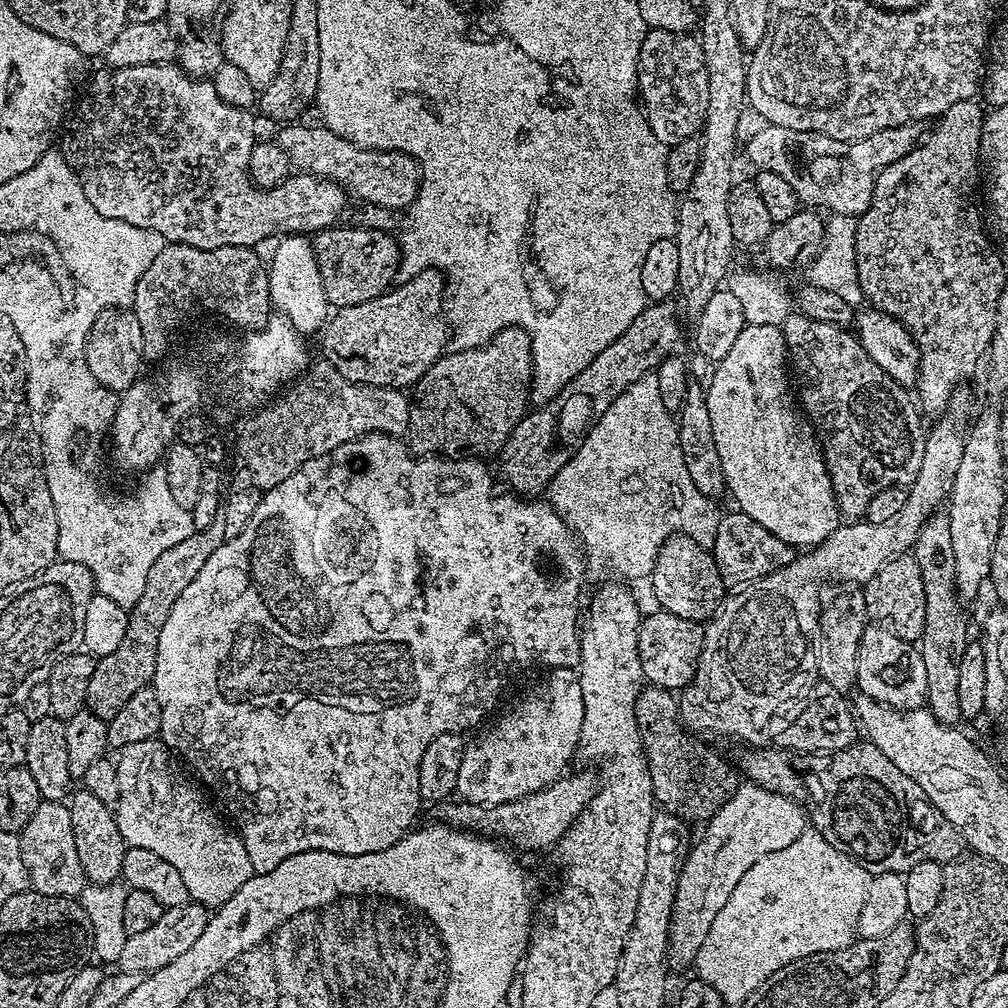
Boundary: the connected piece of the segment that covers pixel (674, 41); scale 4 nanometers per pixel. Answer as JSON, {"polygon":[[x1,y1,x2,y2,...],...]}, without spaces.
{"polygon":[[657,28,645,31,636,83,642,97,642,111,658,142,671,146,696,136,703,129,710,98,710,78,706,74,702,46,695,35]]}

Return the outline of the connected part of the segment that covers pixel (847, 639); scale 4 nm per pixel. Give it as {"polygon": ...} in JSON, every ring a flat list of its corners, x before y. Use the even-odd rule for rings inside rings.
{"polygon":[[863,591,840,592,832,601,825,603,819,611,819,623,814,633,812,650,817,658,817,674,834,690,842,693,849,691,856,683,856,659,858,646,869,623]]}

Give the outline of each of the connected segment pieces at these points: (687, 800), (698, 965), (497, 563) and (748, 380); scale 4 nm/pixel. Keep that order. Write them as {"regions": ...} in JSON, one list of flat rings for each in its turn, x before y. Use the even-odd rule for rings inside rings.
{"regions":[[[655,686,641,687,638,698,634,702,634,718,644,743,644,757,648,759,650,782,652,783,652,798,657,805,664,807,663,811,669,816,675,816,681,822,700,820,707,822,713,814,726,803,736,791,738,772,731,763,728,764,716,752,711,752,699,739,693,738,682,727,678,715,678,700,669,689]],[[805,830,798,839,790,842,790,846,786,846,786,850,778,850,776,853,769,855,763,861,759,872,760,884,755,880,755,875,749,874,740,879,738,886,734,886,734,890,730,894,726,906,722,906,718,918,714,918,714,922,710,926,710,934,706,938,704,945,698,950,694,961,694,969,696,968,695,975,699,979,705,980,710,986,714,986,714,990,718,990,718,994,724,1000,725,1005,728,1006,738,1006,755,988,762,986,762,982,766,982,766,978,770,978,770,974,774,974,782,966,786,966,798,958,806,958,810,954,848,947,858,932,856,923,864,905,868,881,870,879,868,872,862,870,862,866,858,866,858,862,854,862,846,854,834,850,834,846,830,846,830,842,826,842,826,838,822,838,822,834,818,834,815,830]],[[371,432,368,436,360,436,356,440,346,442,342,446,330,450,330,454,322,454,318,458,308,460,301,468,294,470,294,474,290,474,290,478,286,478,286,482,278,482,278,486,267,489,261,495,258,510,254,510,254,515,250,518,250,522,246,522,242,534,238,534,220,545,218,550,215,550,214,554,207,559,206,566,198,571,197,577,190,582,186,590,178,596,178,600,174,602,170,616,162,628,162,634,159,635,157,665,154,668,150,685,158,694,159,739,164,741,165,748,175,753,185,765,188,763,200,775,199,783,209,793,212,791,224,803,225,810,232,815,231,823,234,825,235,831,246,846,246,854,250,858,253,873,259,874,274,870,274,866,286,862,286,858,303,852,333,852,343,856,361,856,362,854,384,852,390,846,394,846,404,837,405,832,417,823,417,821,415,822,416,811,422,807,418,790,418,766,422,762,422,754,426,754,426,746,430,746,430,742,434,742,434,738,438,738,438,734,467,733,467,728,475,729,477,727,475,724,487,712,495,713,497,711,497,709,495,710,496,699,499,698,508,676,514,675,515,672,524,672,527,668,534,667,535,664,541,664,544,670,575,669,579,665,580,633,576,607,580,604,580,583,584,580,584,572,586,573,585,549,577,540,576,535,566,526,564,519,553,510,551,504,540,498,525,498,511,490,500,492,501,485,498,483,493,469,491,472,484,464,487,463,480,458,453,460,435,454,415,456,406,447,403,439,395,436,383,436,380,432]],[[745,324,742,334,738,334,738,338,734,341,732,349,726,354,726,358,722,358,713,367,710,379,707,381,709,384,706,384,704,397,706,398,706,410,710,410,710,426,714,426,714,446,718,446,718,458,722,462,724,487,727,495,729,497,732,495,736,499,735,507,792,547,811,548,821,544,824,539,828,538,840,525,842,517,840,508,836,505,836,495,832,489,828,468,824,464,824,453,821,445,818,443,817,437,807,427,804,429,800,425,801,417,798,415,798,404,794,399,793,385,792,388,788,385,788,376,790,377,790,353,787,344,784,342,783,331,774,324,770,326]]]}

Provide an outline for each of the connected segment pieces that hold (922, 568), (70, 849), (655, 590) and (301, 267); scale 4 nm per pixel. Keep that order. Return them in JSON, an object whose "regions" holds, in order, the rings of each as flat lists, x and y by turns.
{"regions":[[[937,511,935,516,924,523,918,534,914,555,922,578,922,590,926,590,926,626,918,644,922,662,926,662,926,707,938,722,955,725,961,719,956,705,958,666,962,662,962,654,970,646,970,640,968,620,960,609,961,601,956,595,954,546,950,542,950,518,947,511]],[[44,800,18,835,31,891,41,892,43,896,79,897,86,881,78,862,78,850,74,846,74,826,70,822,67,803]],[[674,534,661,546,650,577,652,596,660,603,659,611,697,622,707,622,719,612,726,597,726,585,716,559,701,544,689,536]],[[304,234,285,236,278,242,278,250,267,265,268,298,271,307,301,334,319,333,329,315,330,305,322,290,318,262,313,256,311,241]]]}

